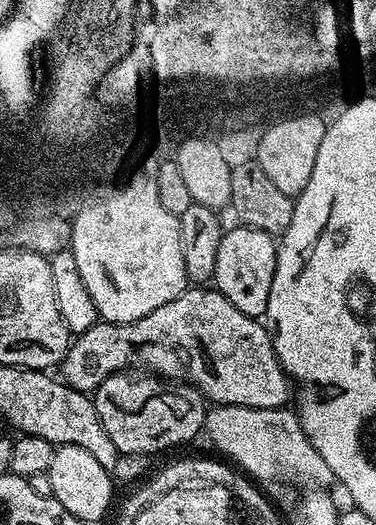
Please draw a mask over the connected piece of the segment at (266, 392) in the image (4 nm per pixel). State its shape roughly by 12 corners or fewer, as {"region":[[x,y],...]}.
{"region":[[215,288],[75,335],[62,380],[133,368],[209,403],[278,410],[269,327]]}

